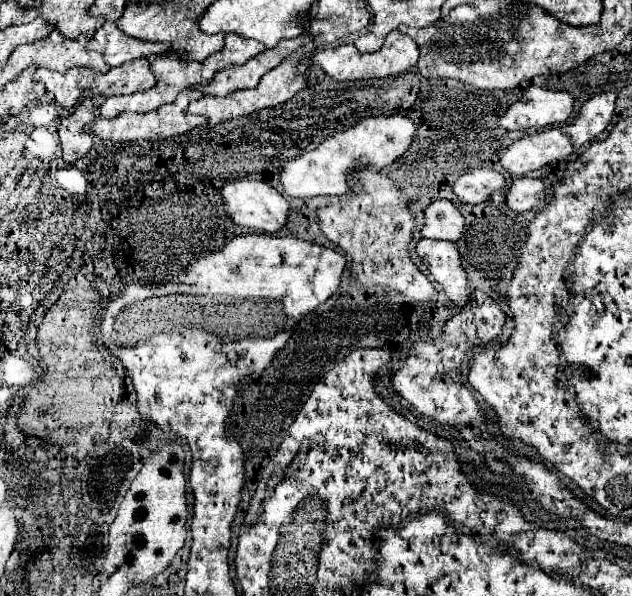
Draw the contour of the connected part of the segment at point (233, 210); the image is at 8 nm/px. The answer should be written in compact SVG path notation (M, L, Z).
M244 179L244 181L226 183L222 187L222 197L224 197L224 203L226 203L226 213L230 215L230 219L236 225L260 229L264 233L276 233L288 223L288 213L290 213L288 201L284 199L282 193L278 193L278 189L274 189L266 181Z

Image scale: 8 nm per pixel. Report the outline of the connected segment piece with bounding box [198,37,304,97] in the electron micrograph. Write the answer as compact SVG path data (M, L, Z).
M304 37L282 39L274 49L258 53L254 59L248 59L240 67L228 67L226 71L220 71L216 79L212 79L208 85L198 89L202 91L202 95L212 95L212 97L222 97L238 89L252 89L258 85L264 73L274 69L284 57L288 57L302 45L304 45Z

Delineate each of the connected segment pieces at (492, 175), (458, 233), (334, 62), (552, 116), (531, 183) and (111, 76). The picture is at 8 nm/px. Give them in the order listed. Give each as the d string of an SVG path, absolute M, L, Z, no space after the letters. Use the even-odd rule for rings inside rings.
M478 167L456 179L454 193L462 203L478 205L486 201L494 191L502 189L504 185L506 185L506 177L500 171Z
M438 199L430 203L424 211L426 225L422 227L422 237L460 241L466 231L466 221L460 207L454 201Z
M392 31L388 33L382 49L378 49L376 53L358 53L356 47L350 45L340 45L336 49L326 49L320 51L318 55L312 57L312 63L320 69L324 69L326 75L330 75L336 81L358 81L358 79L380 79L380 77L388 77L388 75L398 75L404 73L408 69L412 69L418 61L418 45L408 37L402 35L400 31Z
M528 87L520 101L498 119L498 125L510 131L538 129L548 125L566 123L572 117L574 97L566 91L550 91L542 87Z
M516 177L510 191L506 193L506 203L514 211L538 211L546 203L546 187L534 177Z
M136 59L136 61L124 63L120 67L110 67L110 71L104 75L96 75L96 79L92 79L92 87L88 93L102 95L102 97L128 95L128 93L152 89L154 83L156 83L156 79L150 71L148 61Z

